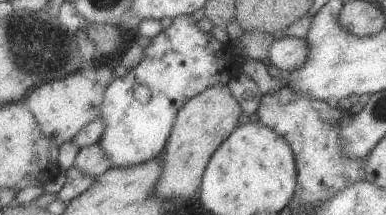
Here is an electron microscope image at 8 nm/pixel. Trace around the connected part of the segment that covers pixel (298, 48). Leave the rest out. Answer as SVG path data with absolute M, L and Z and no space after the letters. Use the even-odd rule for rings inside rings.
M277 35L269 48L270 62L288 72L300 68L309 53L307 42L303 38Z

